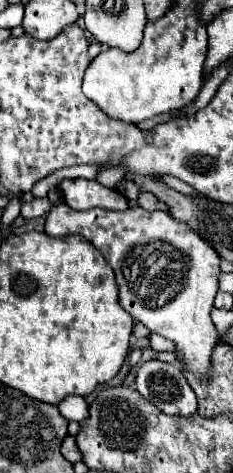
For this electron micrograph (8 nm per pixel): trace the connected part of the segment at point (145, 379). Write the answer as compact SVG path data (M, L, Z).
M146 361L138 369L136 389L146 401L154 403L166 415L188 417L198 409L196 395L176 361Z

